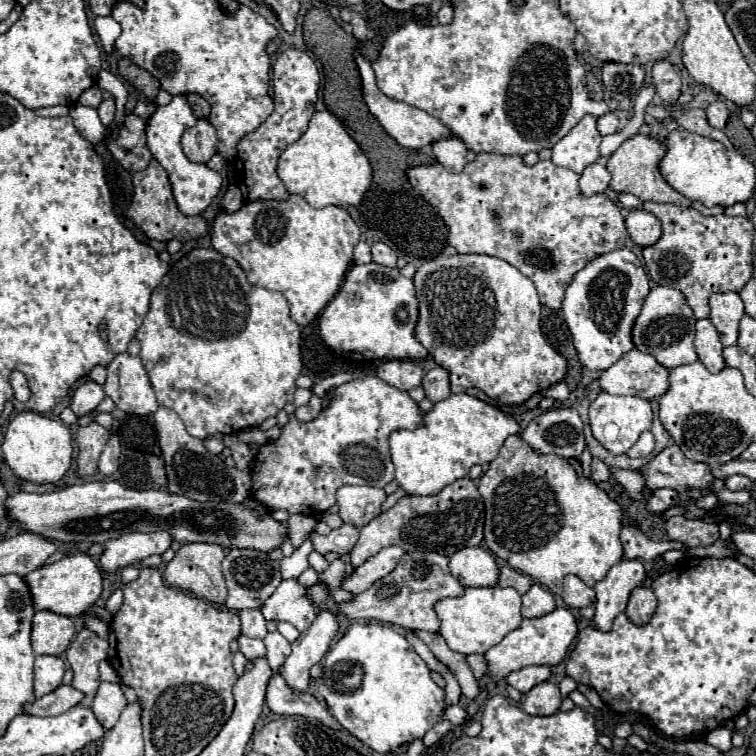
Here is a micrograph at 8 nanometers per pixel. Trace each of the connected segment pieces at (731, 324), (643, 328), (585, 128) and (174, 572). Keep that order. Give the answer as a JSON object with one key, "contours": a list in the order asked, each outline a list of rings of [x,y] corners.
{"contours":[[[[736,292],[710,296],[710,320],[716,326],[724,346],[738,342],[738,324],[744,316],[744,302]]],[[[654,286],[646,296],[642,312],[632,328],[632,336],[634,336],[632,340],[640,352],[652,354],[666,368],[692,364],[698,360],[694,348],[694,336],[696,336],[694,324],[696,324],[694,312],[686,304],[686,298],[680,290],[668,286]]],[[[584,116],[554,148],[552,162],[556,166],[570,168],[574,172],[582,172],[586,166],[594,164],[600,154],[598,146],[602,142],[602,134],[596,128],[596,116]]],[[[184,544],[176,556],[168,562],[164,570],[164,578],[170,586],[194,592],[198,598],[214,604],[224,606],[226,602],[226,582],[222,574],[222,560],[226,556],[226,550],[218,544]]]]}

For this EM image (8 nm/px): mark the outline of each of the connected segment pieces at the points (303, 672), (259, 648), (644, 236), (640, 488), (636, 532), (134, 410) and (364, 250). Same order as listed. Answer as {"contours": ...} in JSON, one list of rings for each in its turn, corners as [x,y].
{"contours":[[[[324,610],[316,616],[314,624],[298,636],[292,644],[292,654],[282,666],[282,678],[294,692],[306,692],[310,686],[310,668],[318,664],[330,648],[338,630],[338,618],[334,612]]],[[[238,636],[238,646],[240,646],[240,652],[248,658],[248,660],[254,660],[256,656],[264,656],[266,654],[266,648],[264,648],[264,642],[262,640],[252,640],[248,636]]],[[[632,210],[626,216],[626,230],[634,244],[646,248],[646,246],[652,246],[660,238],[662,224],[654,214],[646,210]]],[[[612,468],[610,472],[624,486],[626,494],[632,500],[642,500],[642,492],[646,490],[646,480],[642,476],[642,470],[616,470],[616,468]]],[[[626,524],[622,528],[622,546],[624,546],[624,558],[642,558],[642,560],[652,560],[666,550],[674,548],[684,548],[684,544],[654,544],[636,524]]],[[[118,354],[107,366],[108,390],[106,394],[116,402],[124,412],[136,416],[150,416],[156,412],[158,402],[144,370],[144,364],[138,356]]],[[[358,242],[358,246],[354,248],[354,256],[356,256],[356,264],[370,264],[370,262],[372,262],[370,244],[366,244],[366,242]]]]}

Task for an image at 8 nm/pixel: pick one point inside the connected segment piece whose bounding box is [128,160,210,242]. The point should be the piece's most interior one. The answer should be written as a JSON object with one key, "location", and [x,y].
{"location":[153,209]}

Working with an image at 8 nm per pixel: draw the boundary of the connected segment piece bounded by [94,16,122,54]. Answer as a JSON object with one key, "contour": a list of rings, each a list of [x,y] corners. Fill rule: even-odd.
{"contour":[[[106,16],[106,18],[96,18],[94,28],[96,28],[96,32],[100,34],[100,40],[102,40],[104,50],[108,50],[108,54],[110,54],[110,50],[114,50],[116,38],[118,38],[120,32],[122,32],[122,30],[120,30],[120,24],[118,24],[114,18]]]}

